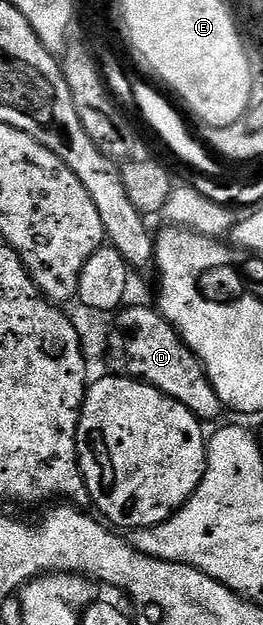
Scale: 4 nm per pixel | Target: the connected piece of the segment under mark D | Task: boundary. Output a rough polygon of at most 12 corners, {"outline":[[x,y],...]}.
{"outline":[[120,308],[110,360],[200,422],[225,407],[158,308]]}

